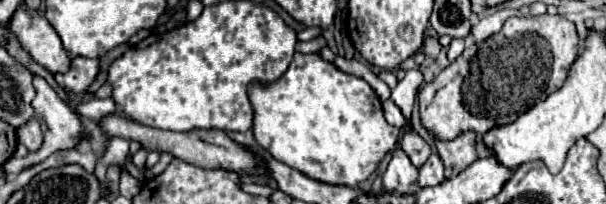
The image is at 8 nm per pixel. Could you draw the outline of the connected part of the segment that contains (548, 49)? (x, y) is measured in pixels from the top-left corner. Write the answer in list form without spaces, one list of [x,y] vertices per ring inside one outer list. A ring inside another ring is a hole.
[[[562,16],[508,18],[502,30],[482,44],[468,46],[434,82],[426,84],[420,98],[424,126],[444,140],[472,130],[484,134],[496,124],[508,124],[532,104],[558,90],[578,54],[578,34]]]

